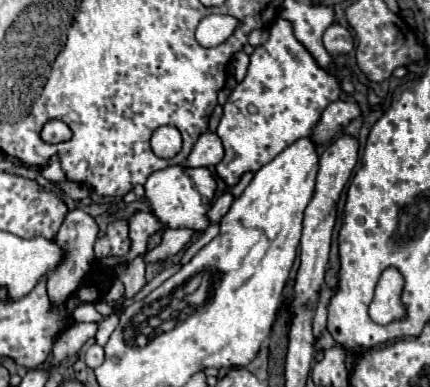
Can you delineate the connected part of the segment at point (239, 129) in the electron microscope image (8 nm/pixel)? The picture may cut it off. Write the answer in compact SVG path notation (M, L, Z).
M278 18L270 28L266 44L258 46L250 56L250 68L242 84L238 84L228 102L216 134L224 144L224 160L216 164L216 174L232 188L244 172L256 172L260 166L276 158L284 148L302 136L312 136L324 108L342 96L342 80L334 72L346 66L346 56L332 56L332 68L322 68L314 56L294 38L294 28Z

